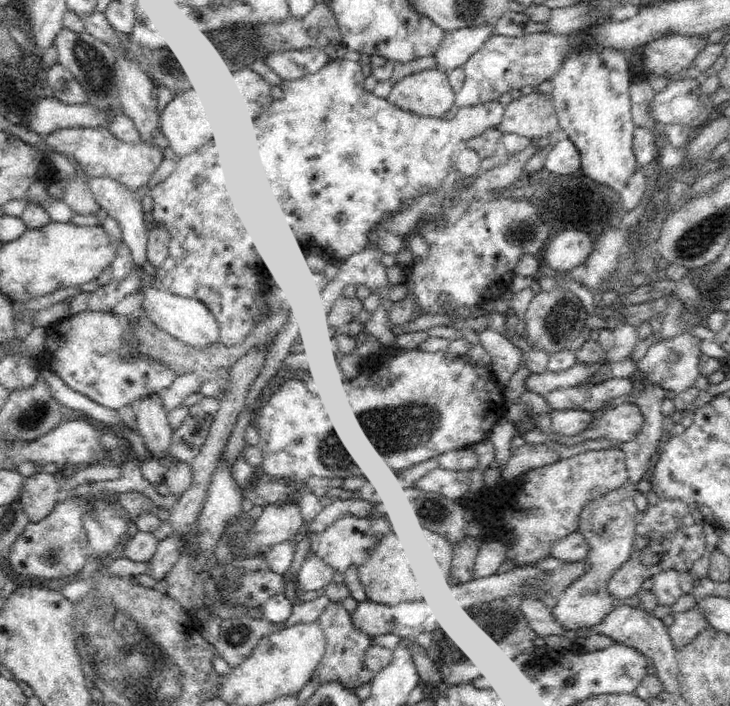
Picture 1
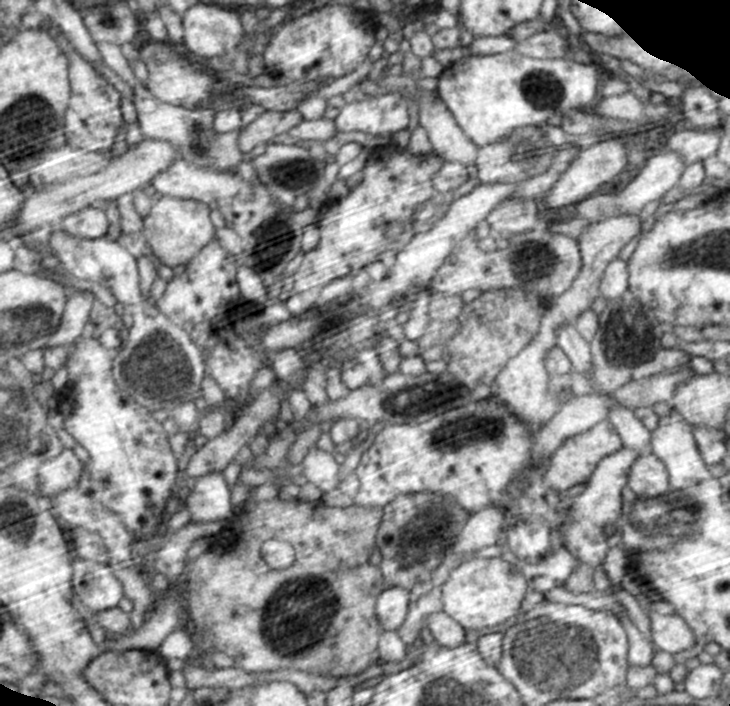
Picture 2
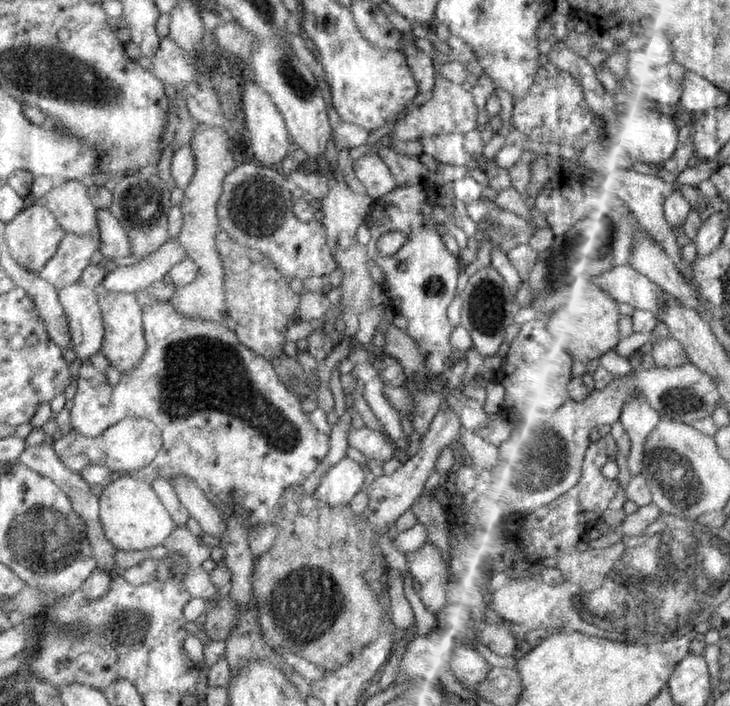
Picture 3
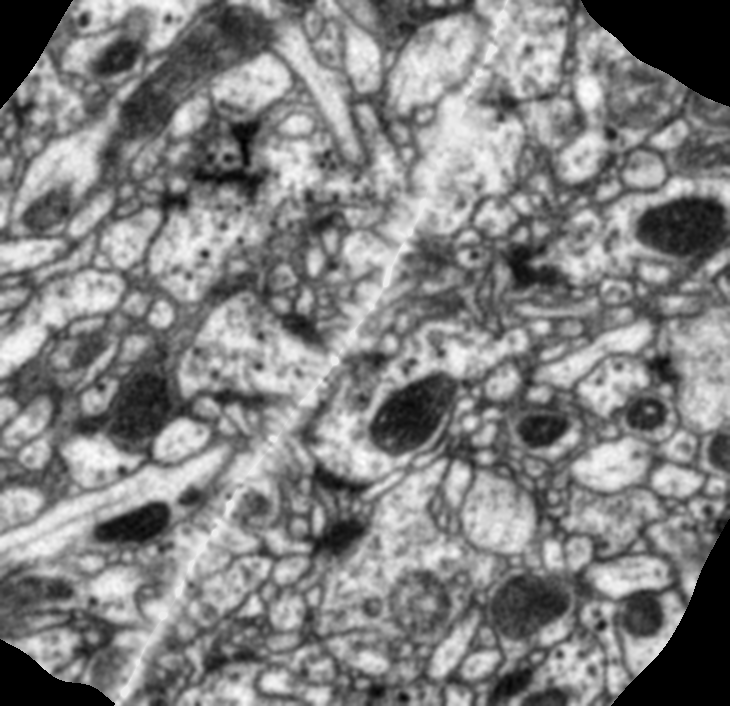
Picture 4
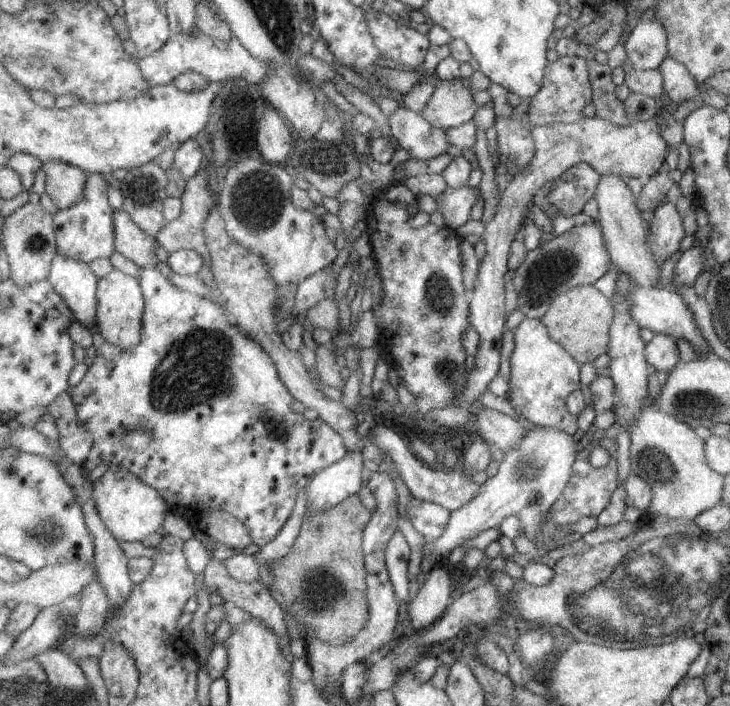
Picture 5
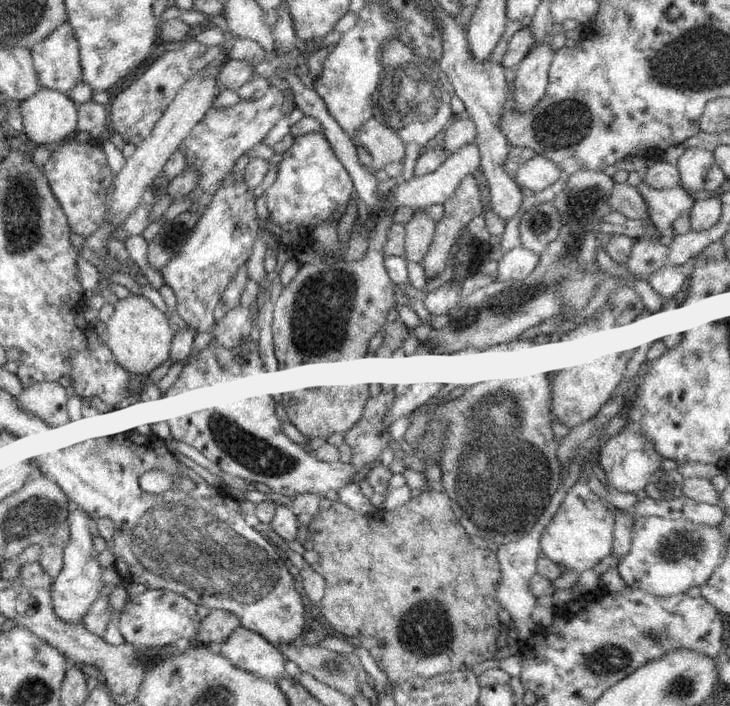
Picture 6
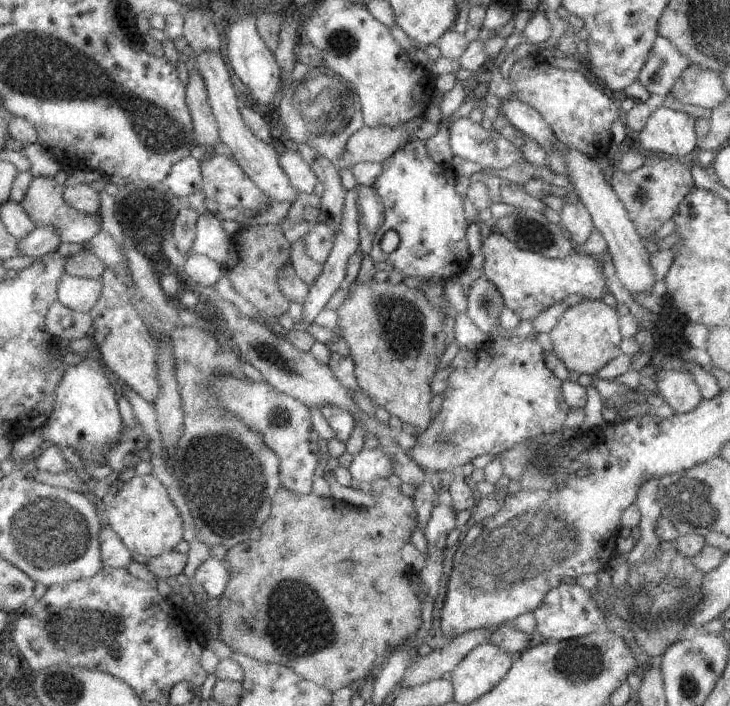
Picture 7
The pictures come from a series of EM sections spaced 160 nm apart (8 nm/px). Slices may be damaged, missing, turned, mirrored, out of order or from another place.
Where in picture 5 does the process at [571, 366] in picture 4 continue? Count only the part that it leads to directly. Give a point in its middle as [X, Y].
[495, 428]

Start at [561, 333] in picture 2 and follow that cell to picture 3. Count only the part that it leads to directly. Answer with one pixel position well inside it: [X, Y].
[144, 275]

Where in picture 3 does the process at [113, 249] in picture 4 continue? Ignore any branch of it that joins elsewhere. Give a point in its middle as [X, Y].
[126, 344]

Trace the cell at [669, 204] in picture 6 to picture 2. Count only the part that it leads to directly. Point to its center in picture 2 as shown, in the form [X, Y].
[709, 442]

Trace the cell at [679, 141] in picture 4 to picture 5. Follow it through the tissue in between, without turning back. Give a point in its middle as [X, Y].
[465, 694]

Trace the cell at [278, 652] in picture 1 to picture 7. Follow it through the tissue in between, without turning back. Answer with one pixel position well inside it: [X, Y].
[714, 496]

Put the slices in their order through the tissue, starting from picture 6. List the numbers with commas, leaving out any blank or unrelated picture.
6, 7, 2, 3, 5, 1, 4

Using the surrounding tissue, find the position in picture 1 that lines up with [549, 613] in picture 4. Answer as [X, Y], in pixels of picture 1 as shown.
[449, 661]

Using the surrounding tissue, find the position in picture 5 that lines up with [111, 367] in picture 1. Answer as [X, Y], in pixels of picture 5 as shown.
[353, 590]

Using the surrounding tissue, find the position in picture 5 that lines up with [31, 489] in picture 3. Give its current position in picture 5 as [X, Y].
[33, 482]

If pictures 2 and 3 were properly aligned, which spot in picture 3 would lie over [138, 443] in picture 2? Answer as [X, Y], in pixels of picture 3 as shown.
[516, 531]

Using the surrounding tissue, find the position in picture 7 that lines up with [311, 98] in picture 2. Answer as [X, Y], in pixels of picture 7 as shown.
[542, 154]

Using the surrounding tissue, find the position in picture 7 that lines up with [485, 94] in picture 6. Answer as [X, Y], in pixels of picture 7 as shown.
[244, 98]

